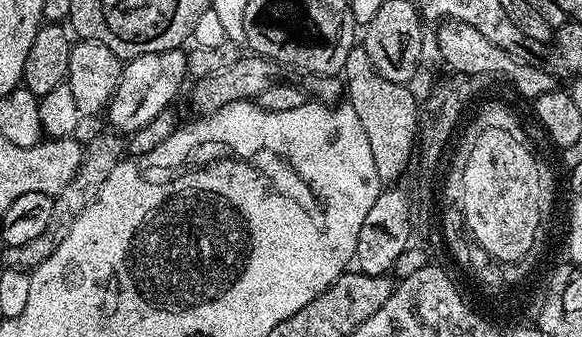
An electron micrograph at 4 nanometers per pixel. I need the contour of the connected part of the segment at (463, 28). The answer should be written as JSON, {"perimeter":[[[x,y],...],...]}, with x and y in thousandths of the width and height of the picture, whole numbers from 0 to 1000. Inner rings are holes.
{"perimeter":[[[766,59],[751,80],[753,160],[775,196],[782,223],[789,220],[837,220],[851,231],[871,231],[905,297],[935,285],[935,273],[954,264],[952,231],[931,196],[916,196],[911,178],[899,178],[883,160],[866,154],[866,142],[852,142],[838,119],[838,107],[825,107],[818,83],[796,65]],[[754,86],[754,89],[753,89]]]}

